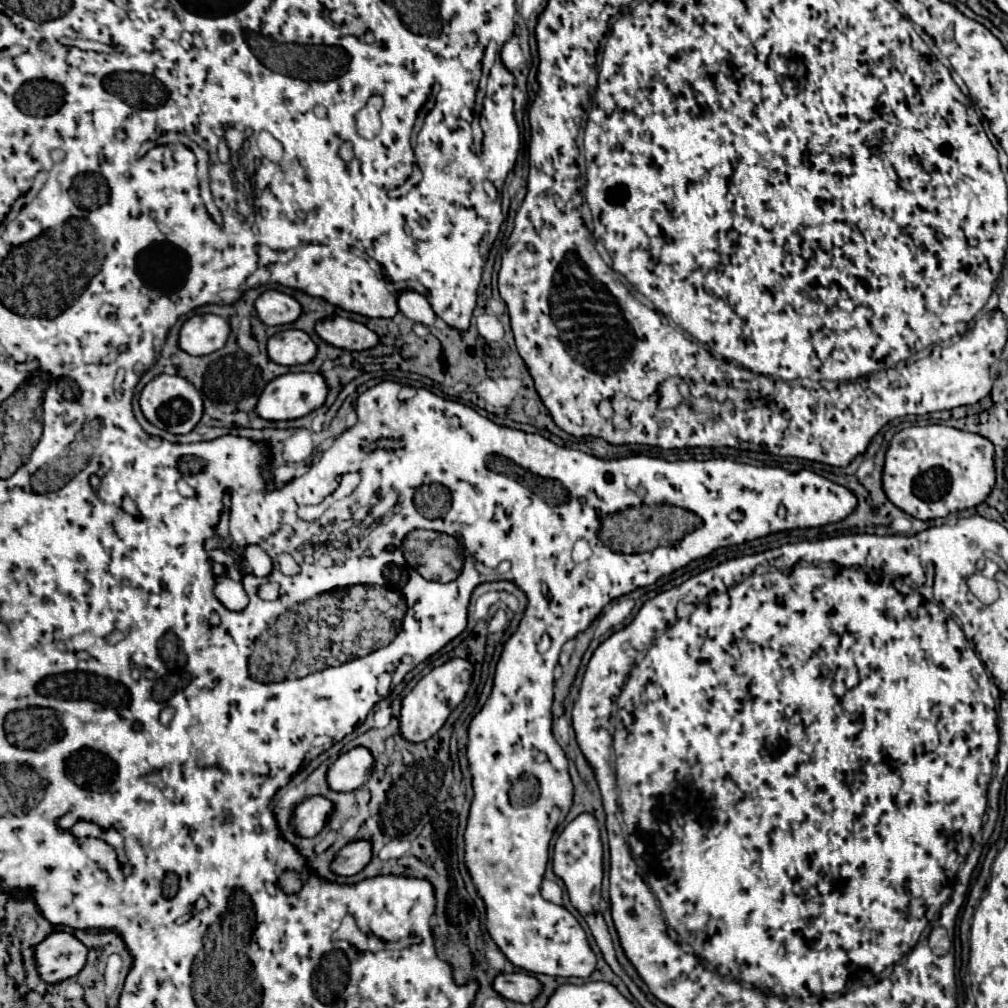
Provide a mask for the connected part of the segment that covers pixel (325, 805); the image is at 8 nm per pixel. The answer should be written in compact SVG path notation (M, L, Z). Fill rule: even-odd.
M322 795L308 797L294 811L296 833L302 837L318 835L326 827L328 819L332 815L332 809L334 809L334 803L330 799L326 799Z

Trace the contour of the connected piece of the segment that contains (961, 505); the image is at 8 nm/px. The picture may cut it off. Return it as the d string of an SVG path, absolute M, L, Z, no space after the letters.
M946 425L908 427L894 435L886 453L884 491L908 515L928 521L976 507L994 489L994 445L982 435Z

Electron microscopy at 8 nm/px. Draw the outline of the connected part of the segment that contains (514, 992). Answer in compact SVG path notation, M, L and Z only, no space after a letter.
M502 973L494 981L494 989L510 1001L532 1003L540 995L542 983L530 973Z

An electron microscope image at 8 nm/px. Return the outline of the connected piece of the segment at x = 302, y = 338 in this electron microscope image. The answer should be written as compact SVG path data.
M286 329L268 339L268 355L278 365L304 365L314 359L316 345L300 329Z

